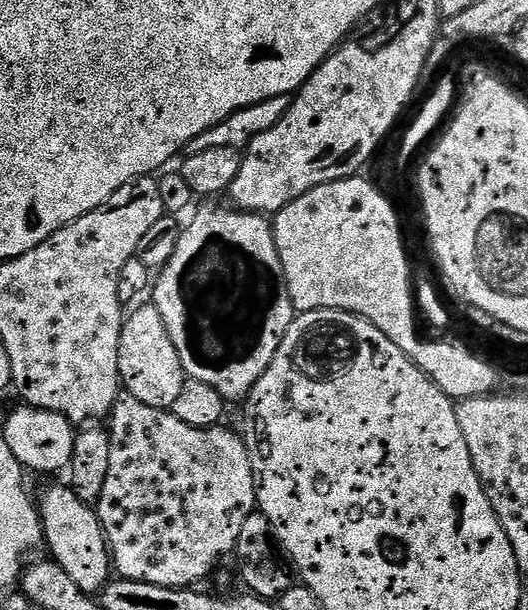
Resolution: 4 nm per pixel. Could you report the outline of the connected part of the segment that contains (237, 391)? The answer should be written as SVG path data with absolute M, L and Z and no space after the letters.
M234 206L203 207L191 224L179 232L173 257L158 272L153 283L153 306L161 313L173 345L181 357L184 372L205 385L213 385L228 401L246 400L259 378L269 369L277 349L288 342L291 326L297 323L297 312L289 297L285 269L277 253L272 220L253 211L240 211Z

